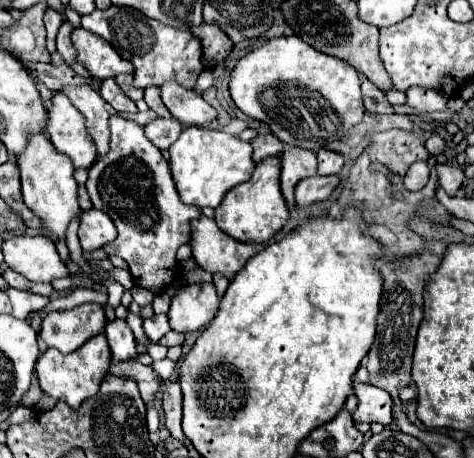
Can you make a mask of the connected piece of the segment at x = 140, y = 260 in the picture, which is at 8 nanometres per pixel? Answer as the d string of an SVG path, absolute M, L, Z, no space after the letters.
M112 115L110 131L110 151L90 167L86 189L94 207L114 219L118 229L118 237L104 247L106 253L118 255L128 263L136 287L158 293L174 283L176 251L180 245L190 243L190 223L200 219L202 211L180 201L170 165L138 123Z

